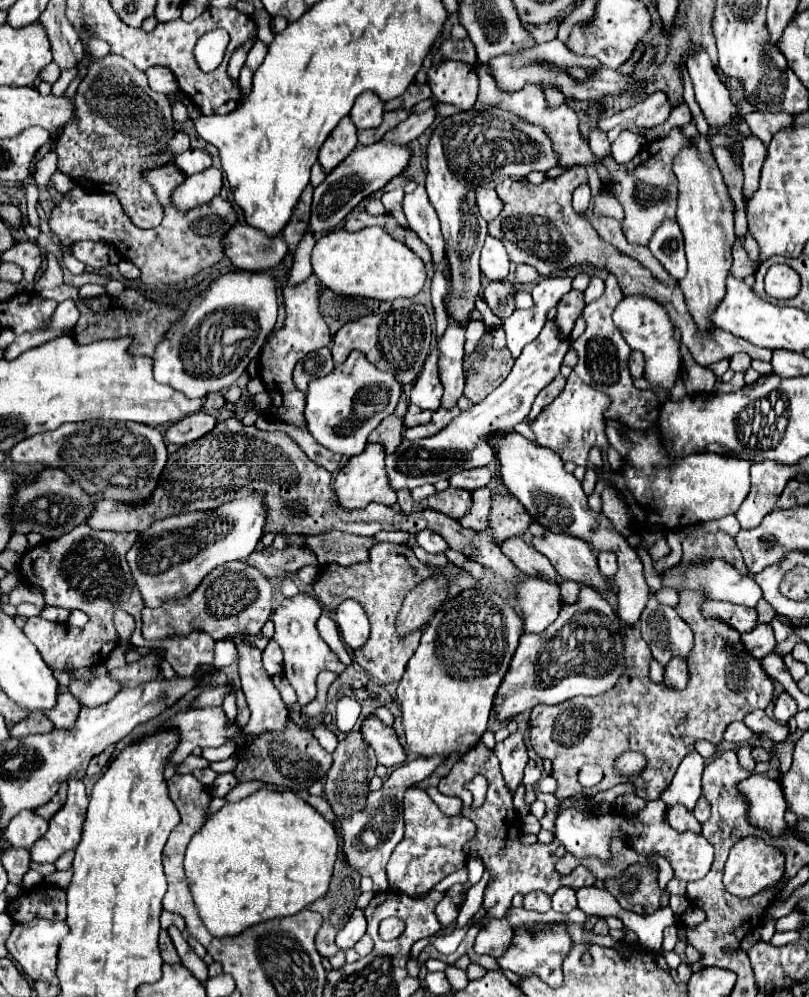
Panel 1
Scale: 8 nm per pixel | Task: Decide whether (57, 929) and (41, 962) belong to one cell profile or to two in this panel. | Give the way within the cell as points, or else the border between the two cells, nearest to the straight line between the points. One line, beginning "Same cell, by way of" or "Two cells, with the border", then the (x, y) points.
Same cell, by way of (33, 945)

